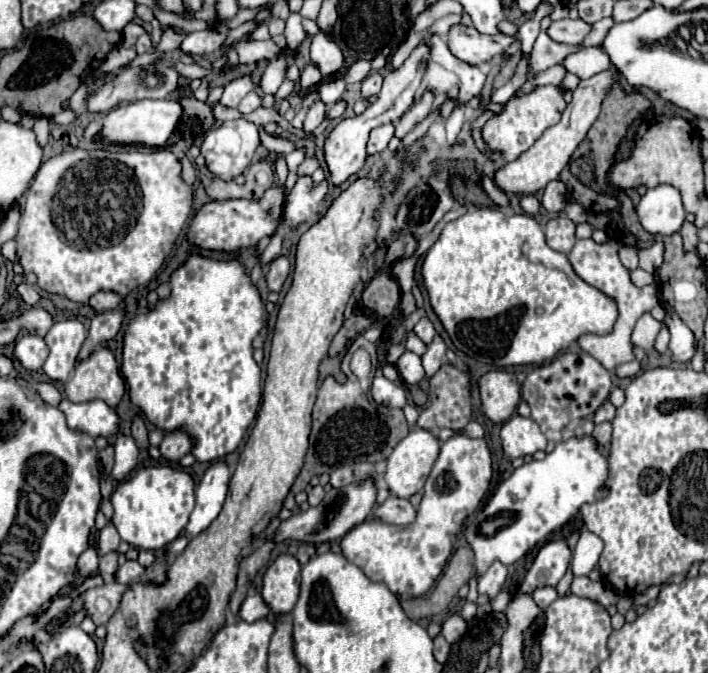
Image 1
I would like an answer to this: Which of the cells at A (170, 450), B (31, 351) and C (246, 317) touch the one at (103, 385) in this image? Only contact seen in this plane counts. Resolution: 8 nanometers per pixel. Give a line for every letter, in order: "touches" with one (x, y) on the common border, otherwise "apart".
A: apart
B: apart
C: touches (122, 377)

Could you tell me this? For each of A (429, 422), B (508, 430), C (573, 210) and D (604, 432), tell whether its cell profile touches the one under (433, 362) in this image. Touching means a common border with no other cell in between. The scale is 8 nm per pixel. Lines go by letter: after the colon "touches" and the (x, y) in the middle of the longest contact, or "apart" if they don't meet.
A: touches (436, 371)
B: apart
C: apart
D: apart

